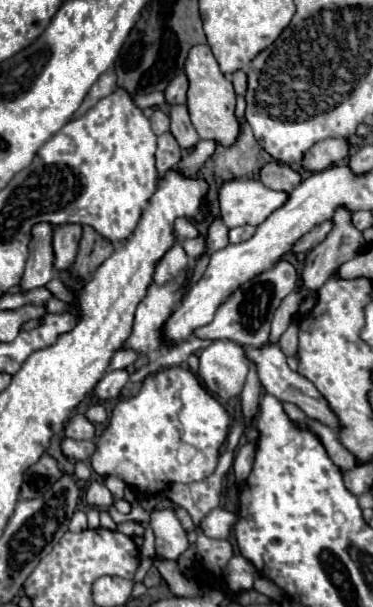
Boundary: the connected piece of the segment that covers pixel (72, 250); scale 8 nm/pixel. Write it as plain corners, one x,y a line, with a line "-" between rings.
65,223
65,225
55,227
53,249
55,249
55,269
57,271
65,271
73,265
79,239
81,239
81,225

